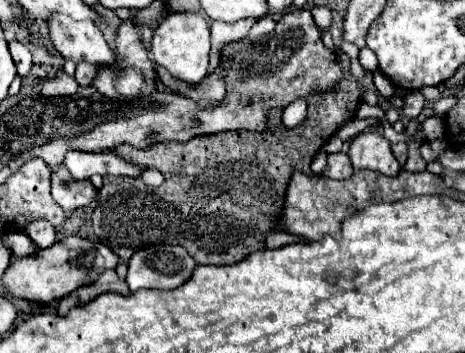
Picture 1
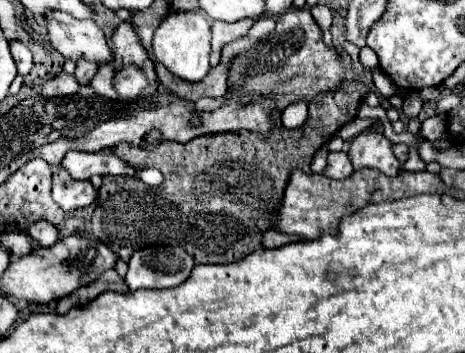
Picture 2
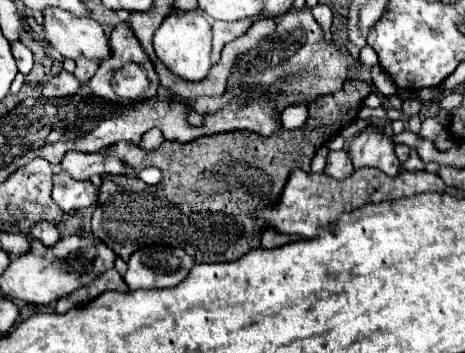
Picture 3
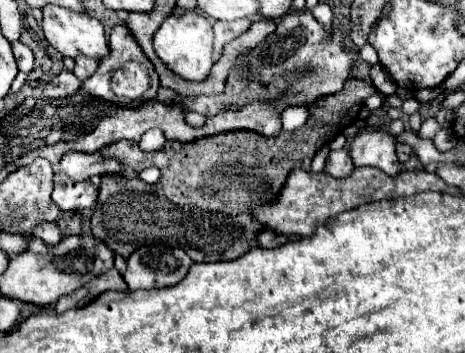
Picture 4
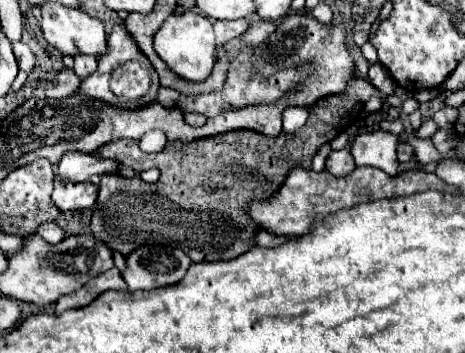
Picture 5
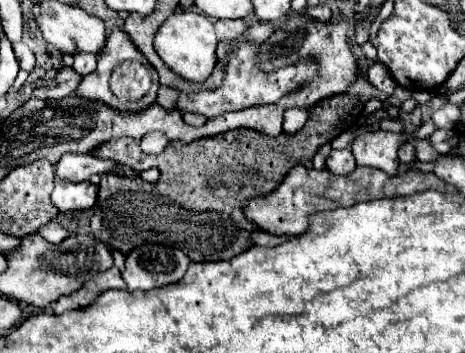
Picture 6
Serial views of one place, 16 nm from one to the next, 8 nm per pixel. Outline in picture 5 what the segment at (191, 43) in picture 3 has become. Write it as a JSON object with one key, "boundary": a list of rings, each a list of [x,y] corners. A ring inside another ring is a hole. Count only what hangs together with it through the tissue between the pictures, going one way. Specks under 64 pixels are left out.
{"boundary":[[[178,10],[170,14],[154,34],[154,50],[162,62],[180,78],[204,82],[214,66],[214,28],[212,22],[194,10]]]}

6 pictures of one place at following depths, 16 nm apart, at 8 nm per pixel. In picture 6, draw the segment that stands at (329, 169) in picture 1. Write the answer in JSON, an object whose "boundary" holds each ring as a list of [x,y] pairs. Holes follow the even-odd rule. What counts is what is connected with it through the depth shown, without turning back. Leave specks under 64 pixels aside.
{"boundary":[[[348,148],[346,150],[332,150],[326,160],[326,168],[336,176],[346,176],[356,168],[356,162],[352,160],[352,152]]]}

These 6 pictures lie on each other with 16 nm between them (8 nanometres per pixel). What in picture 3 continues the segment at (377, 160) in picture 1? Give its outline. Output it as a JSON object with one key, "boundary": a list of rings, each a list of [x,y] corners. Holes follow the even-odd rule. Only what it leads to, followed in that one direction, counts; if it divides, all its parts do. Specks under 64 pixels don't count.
{"boundary":[[[360,132],[348,148],[354,168],[378,168],[388,176],[400,172],[400,162],[394,154],[394,142],[384,132]]]}

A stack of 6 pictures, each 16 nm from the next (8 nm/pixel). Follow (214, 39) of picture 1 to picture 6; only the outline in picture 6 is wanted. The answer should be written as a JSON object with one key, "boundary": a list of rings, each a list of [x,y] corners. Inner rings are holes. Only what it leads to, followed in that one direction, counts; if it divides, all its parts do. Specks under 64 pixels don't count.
{"boundary":[[[216,20],[214,22],[217,42],[232,40],[240,36],[240,32],[246,32],[246,28],[248,28],[246,20]]]}

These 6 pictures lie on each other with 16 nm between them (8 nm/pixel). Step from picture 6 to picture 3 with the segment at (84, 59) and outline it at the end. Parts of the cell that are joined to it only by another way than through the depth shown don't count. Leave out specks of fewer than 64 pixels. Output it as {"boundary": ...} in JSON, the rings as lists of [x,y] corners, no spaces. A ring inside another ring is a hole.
{"boundary":[[[82,56],[80,60],[76,60],[76,72],[74,72],[74,76],[80,80],[80,84],[86,84],[86,82],[94,76],[96,68],[98,68],[98,62],[86,60],[86,58]]]}

